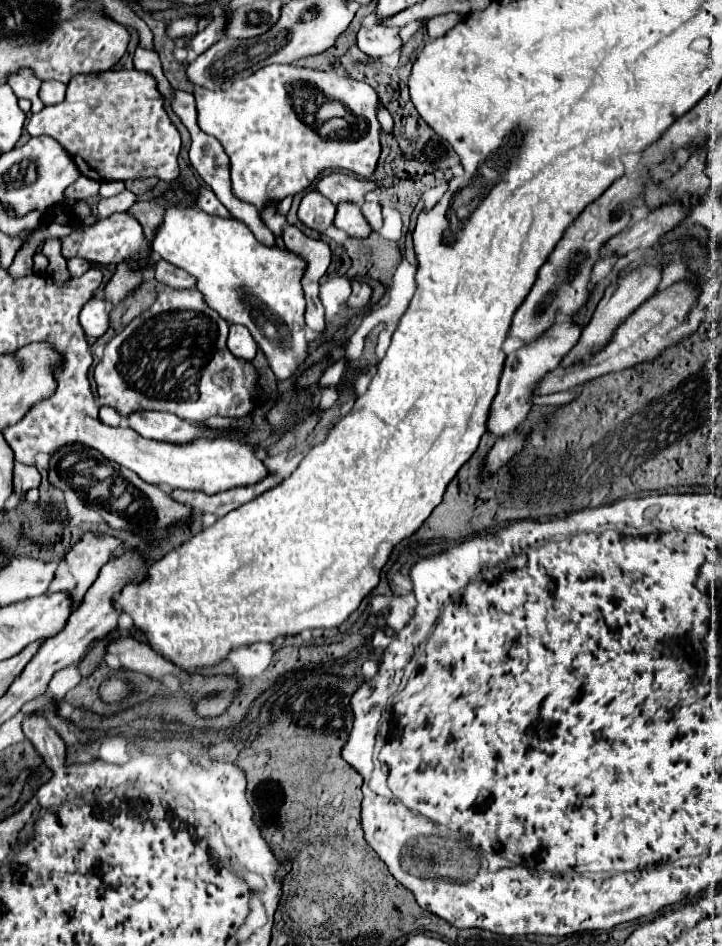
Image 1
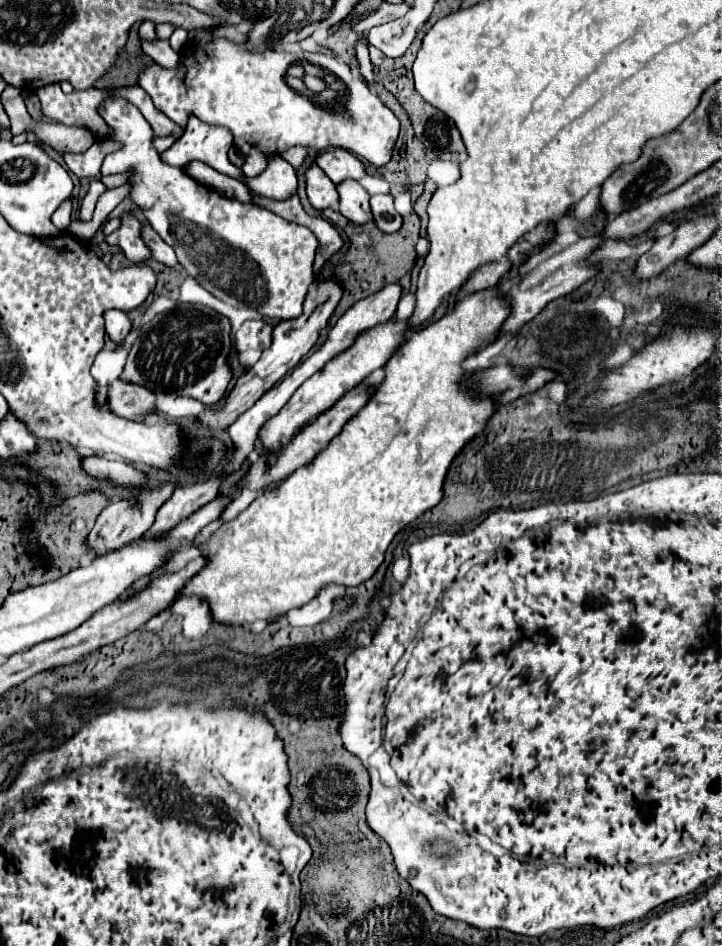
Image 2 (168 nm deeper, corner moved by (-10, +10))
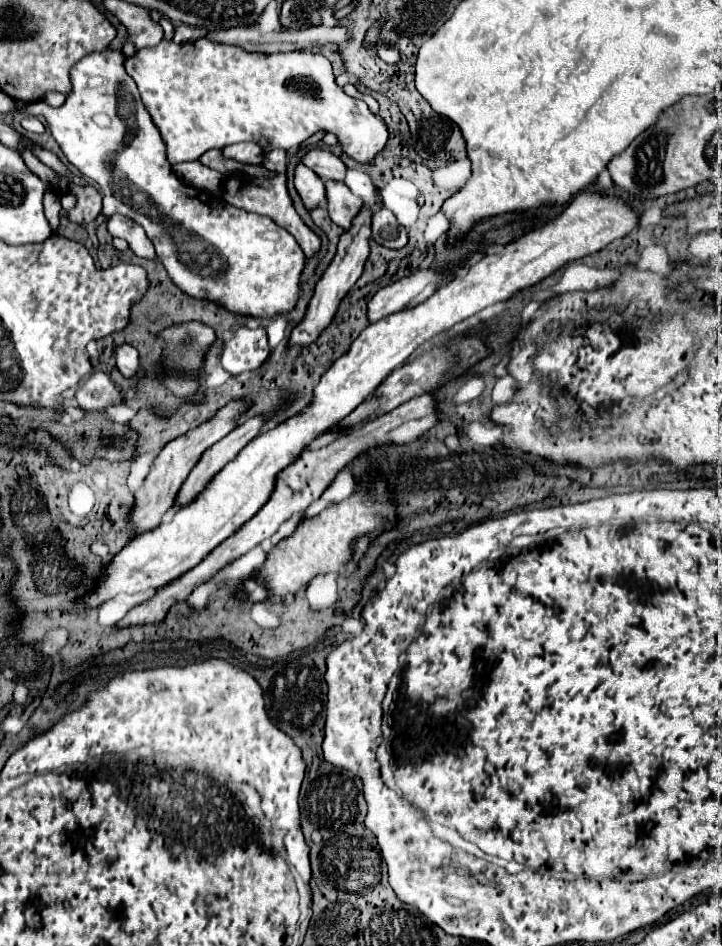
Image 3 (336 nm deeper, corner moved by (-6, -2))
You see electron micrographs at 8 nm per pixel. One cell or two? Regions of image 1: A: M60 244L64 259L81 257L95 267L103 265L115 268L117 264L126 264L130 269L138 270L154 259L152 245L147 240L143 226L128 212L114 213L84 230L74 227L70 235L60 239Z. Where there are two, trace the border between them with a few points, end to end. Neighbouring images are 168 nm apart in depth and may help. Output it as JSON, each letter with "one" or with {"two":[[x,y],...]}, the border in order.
{"A":"one"}

